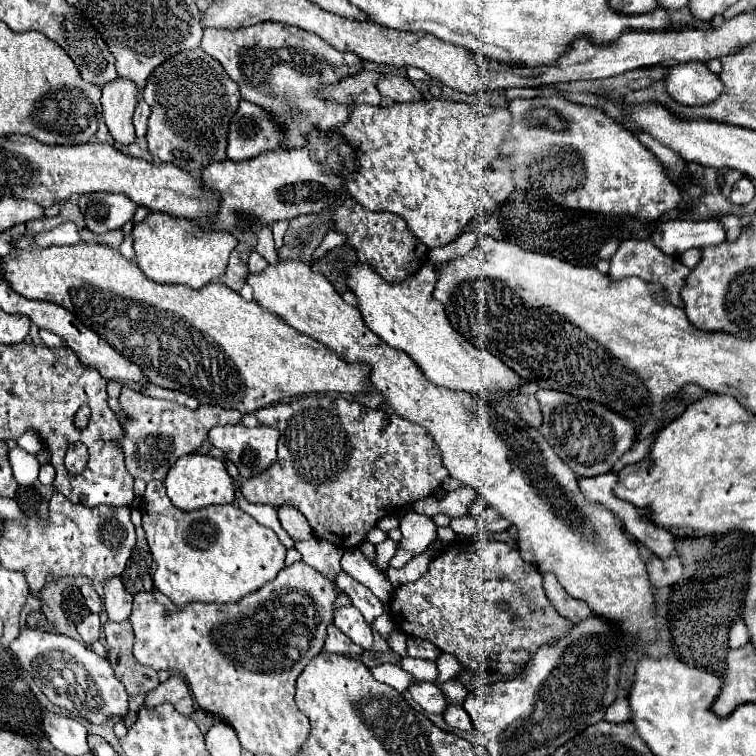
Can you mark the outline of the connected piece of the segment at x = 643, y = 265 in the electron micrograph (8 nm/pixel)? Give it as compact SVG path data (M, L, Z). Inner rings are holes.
M639 239L621 241L619 249L617 249L615 255L611 257L611 269L609 269L609 275L611 275L613 279L623 279L623 277L637 275L637 277L641 277L641 279L645 279L645 281L663 285L663 287L669 291L667 299L669 299L673 305L677 305L677 307L683 305L683 301L681 301L681 297L679 297L679 291L681 291L681 287L683 287L683 283L685 283L685 279L687 279L689 273L691 273L691 271L679 261L679 257L663 255L651 241L639 241Z

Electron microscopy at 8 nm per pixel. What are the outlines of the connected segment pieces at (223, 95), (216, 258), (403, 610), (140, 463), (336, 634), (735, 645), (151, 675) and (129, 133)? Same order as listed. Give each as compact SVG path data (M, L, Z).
M191 49L177 53L161 63L143 89L143 99L151 107L147 121L147 149L153 159L173 163L175 167L199 175L213 161L225 161L227 129L239 107L239 87L229 79L221 63L205 51Z
M149 213L131 231L135 261L145 277L157 283L175 283L201 289L203 285L217 281L225 269L231 251L237 247L237 239L225 231L203 229L201 223L189 219L175 219L161 213Z
M495 539L461 541L439 553L429 563L429 571L419 581L395 589L389 601L389 615L395 627L405 635L431 641L443 653L455 655L467 671L481 673L481 663L487 663L491 673L501 675L521 675L541 645L553 645L553 641L565 637L571 627L571 623L549 603L537 567L523 561L519 549Z
M123 385L119 395L119 409L125 413L125 419L121 421L123 437L117 441L123 449L125 467L133 477L139 477L143 481L151 479L165 479L169 467L183 455L195 453L205 435L215 425L227 425L227 423L239 423L243 413L239 411L227 411L215 405L201 405L199 409L191 411L183 405L165 401L165 399L151 399L135 389Z
M333 623L327 629L325 651L329 651L329 653L341 653L341 655L361 655L363 653L363 649L359 645L355 645L347 635L343 635Z
M737 621L733 627L731 627L731 633L729 633L729 647L731 649L739 649L743 645L749 643L749 635L747 635L747 627L743 621Z
M107 621L103 625L107 647L109 647L109 663L115 671L115 677L125 685L129 695L149 693L159 685L159 677L155 669L149 669L133 659L133 627L129 621Z
M115 79L103 87L103 119L111 137L121 145L135 143L135 129L131 117L137 105L137 93L137 85L127 79Z

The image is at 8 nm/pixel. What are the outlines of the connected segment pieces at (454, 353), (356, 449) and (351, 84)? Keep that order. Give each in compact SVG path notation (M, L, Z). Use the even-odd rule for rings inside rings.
M433 263L423 265L413 277L407 277L403 283L395 285L381 281L381 277L369 265L349 267L345 271L345 279L347 287L357 297L357 307L365 319L365 325L391 347L405 351L431 383L475 395L485 395L487 391L505 395L517 393L523 381L517 373L513 373L513 369L501 363L495 355L477 349L455 329L451 329L443 305L431 295L437 283Z
M301 397L297 401L291 401L291 403L277 403L277 405L269 405L269 407L263 407L263 409L257 409L255 411L255 417L259 419L261 425L267 425L267 427L277 427L279 433L281 433L281 441L279 441L279 453L277 453L277 461L265 469L265 473L261 473L261 477L251 477L249 481L243 481L241 483L241 491L245 495L245 499L249 503L259 503L259 505L271 505L271 507L281 507L281 505L293 505L295 509L299 509L309 525L313 527L313 533L319 537L319 539L325 539L325 541L331 541L335 543L337 547L341 549L355 549L359 547L359 543L363 543L367 539L367 533L377 527L377 521L385 515L401 515L403 509L399 507L405 507L405 505L413 505L415 501L419 499L425 499L429 495L435 493L435 489L439 489L439 485L443 483L443 479L449 477L447 469L443 467L441 463L441 455L437 453L435 445L433 445L433 437L429 437L427 429L417 425L417 423L411 423L407 419L401 419L399 415L389 415L385 411L375 411L375 409L367 409L359 403L351 403L347 399L331 399L331 397Z
M361 71L355 77L347 77L345 83L339 83L337 87L327 87L327 91L323 91L323 93L327 93L329 99L341 101L341 103L369 103L369 105L379 105L383 97L377 91L375 83L381 79L381 75L383 75L381 71Z

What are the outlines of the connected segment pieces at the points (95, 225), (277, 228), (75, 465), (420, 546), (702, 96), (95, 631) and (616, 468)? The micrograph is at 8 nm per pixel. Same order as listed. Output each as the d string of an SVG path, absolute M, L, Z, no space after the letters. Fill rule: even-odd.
M89 193L79 197L79 209L85 217L89 231L107 233L121 229L133 219L135 205L125 195L115 193Z
M279 221L279 223L273 223L273 225L271 225L273 237L275 237L275 247L277 247L277 249L283 247L283 237L285 237L289 225L291 225L291 221Z
M81 443L69 445L65 467L67 467L67 471L69 471L71 475L81 473L81 471L87 467L87 447L81 445Z
M409 511L403 515L401 531L403 531L401 547L389 563L391 567L397 567L397 569L403 567L409 559L423 553L437 539L437 525L433 523L433 519L419 515L415 511L413 513Z
M681 63L669 67L665 85L677 103L689 107L713 103L723 91L721 79L711 73L705 63Z
M89 615L77 625L77 631L79 631L83 643L87 643L87 645L93 645L99 639L99 629L101 629L101 623L99 623L97 615Z
M653 433L647 439L643 439L637 442L629 451L627 451L622 457L620 457L612 468L612 472L618 473L625 467L625 465L637 463L643 460L657 436L657 433Z

